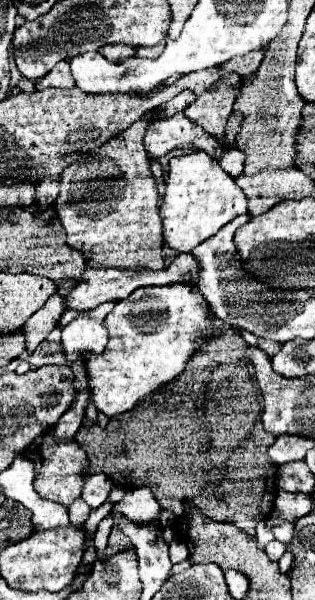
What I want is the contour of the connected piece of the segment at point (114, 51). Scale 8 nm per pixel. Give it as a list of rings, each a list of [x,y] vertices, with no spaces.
[[[110,45],[110,47],[100,49],[100,53],[112,63],[122,63],[122,61],[134,57],[134,51],[136,51],[134,47],[126,47],[126,45]]]

